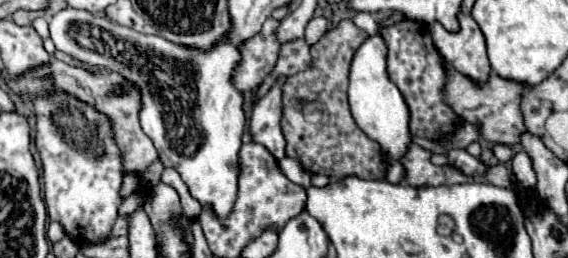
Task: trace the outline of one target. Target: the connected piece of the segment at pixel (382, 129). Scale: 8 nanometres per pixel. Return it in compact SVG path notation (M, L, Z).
M379 35L365 39L365 43L359 47L351 63L349 105L353 119L361 127L361 131L367 133L367 137L371 137L373 141L377 141L381 145L381 151L389 159L399 159L407 151L407 145L411 143L409 109L397 85L393 85L391 79L387 77L385 59L387 59L385 41Z

